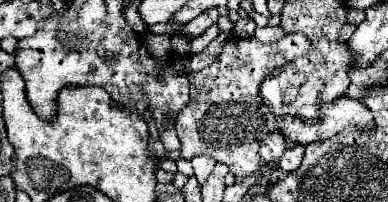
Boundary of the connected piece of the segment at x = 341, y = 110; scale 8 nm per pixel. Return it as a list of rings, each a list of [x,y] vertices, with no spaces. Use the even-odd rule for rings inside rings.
[[[289,34],[279,44],[263,44],[255,38],[229,38],[223,54],[201,72],[189,72],[191,82],[191,100],[179,112],[175,120],[175,130],[181,140],[181,156],[191,160],[197,154],[207,154],[217,162],[223,162],[231,168],[237,178],[251,176],[261,166],[259,148],[263,138],[269,132],[281,132],[285,138],[291,138],[297,144],[311,144],[317,140],[331,138],[347,126],[371,128],[371,110],[359,100],[341,96],[333,102],[323,104],[319,122],[307,122],[297,116],[275,116],[259,96],[259,84],[265,76],[275,74],[281,66],[291,62],[295,56],[307,56],[311,52],[311,42],[305,36]]]

